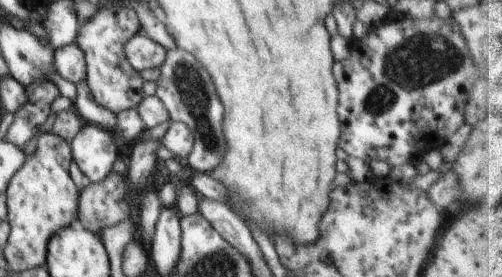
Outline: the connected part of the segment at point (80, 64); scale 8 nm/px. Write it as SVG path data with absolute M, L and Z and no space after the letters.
M75 43L55 49L55 68L65 80L76 85L87 77L87 63L84 52Z

